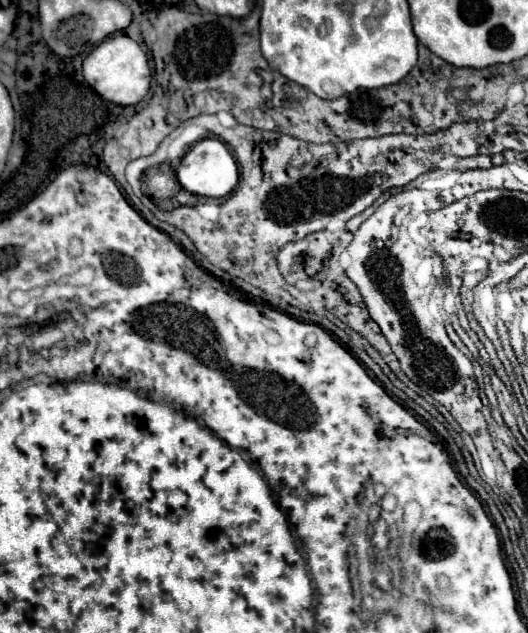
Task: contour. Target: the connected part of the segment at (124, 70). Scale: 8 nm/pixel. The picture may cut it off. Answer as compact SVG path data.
M126 34L122 36L112 36L106 38L102 44L98 44L82 64L84 70L84 80L108 102L120 104L120 106L134 106L138 104L150 90L152 82L152 70L148 66L148 56L140 48L138 42L128 38Z

